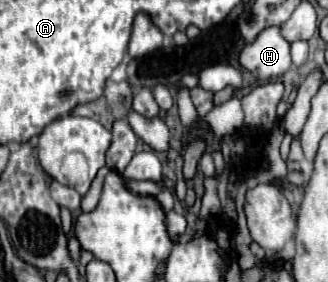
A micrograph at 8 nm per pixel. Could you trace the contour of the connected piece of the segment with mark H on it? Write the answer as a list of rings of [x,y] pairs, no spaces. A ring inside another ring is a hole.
[[[267,27],[243,47],[239,63],[259,81],[277,79],[291,67],[291,43],[283,37],[281,27]]]

